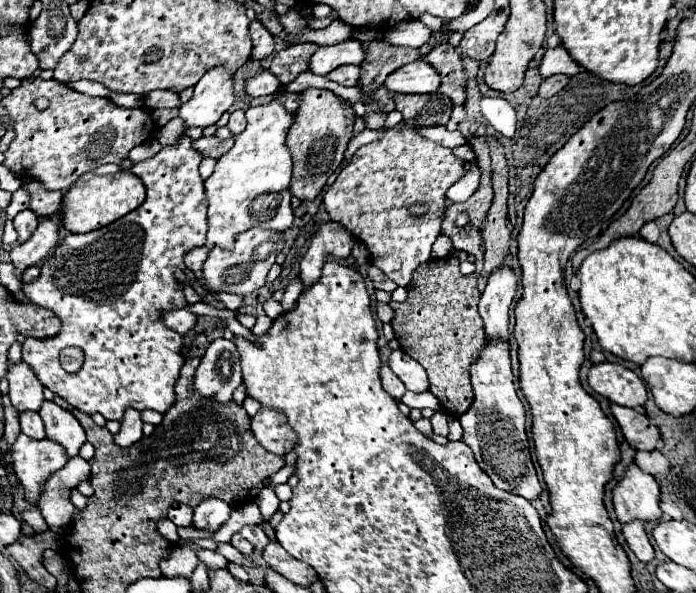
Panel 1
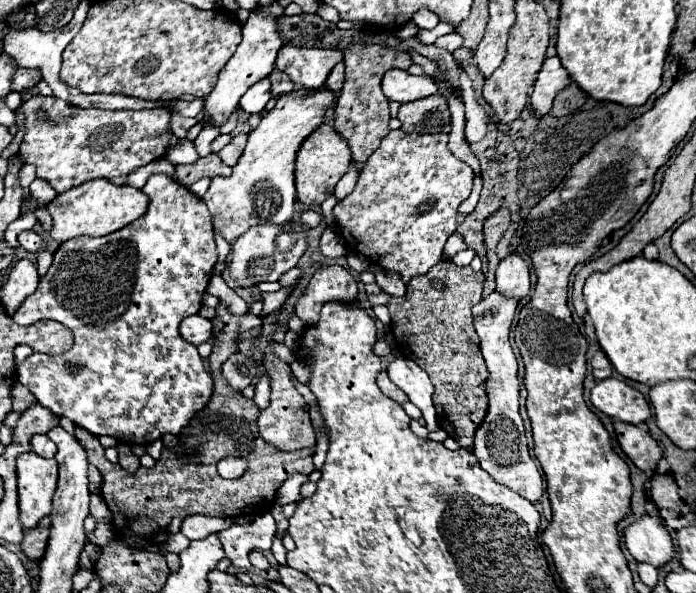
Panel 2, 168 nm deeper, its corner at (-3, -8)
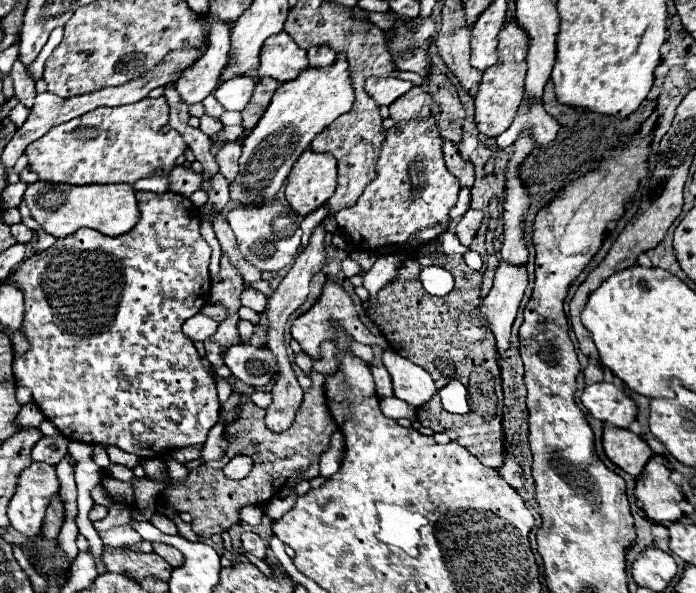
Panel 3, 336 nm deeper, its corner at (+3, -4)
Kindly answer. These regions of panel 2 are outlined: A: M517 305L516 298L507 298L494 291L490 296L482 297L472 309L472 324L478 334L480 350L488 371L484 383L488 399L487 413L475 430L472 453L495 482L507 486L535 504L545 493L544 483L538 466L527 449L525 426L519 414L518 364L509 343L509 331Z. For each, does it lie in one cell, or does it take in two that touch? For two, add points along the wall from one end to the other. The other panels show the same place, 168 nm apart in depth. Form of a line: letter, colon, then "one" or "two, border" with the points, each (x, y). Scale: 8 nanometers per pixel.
A: one

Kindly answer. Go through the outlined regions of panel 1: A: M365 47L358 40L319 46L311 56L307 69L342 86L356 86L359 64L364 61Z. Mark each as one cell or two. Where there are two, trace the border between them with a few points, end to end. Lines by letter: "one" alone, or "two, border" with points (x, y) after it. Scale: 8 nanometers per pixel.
A: two, border (358, 66), (351, 63), (342, 64), (325, 76)

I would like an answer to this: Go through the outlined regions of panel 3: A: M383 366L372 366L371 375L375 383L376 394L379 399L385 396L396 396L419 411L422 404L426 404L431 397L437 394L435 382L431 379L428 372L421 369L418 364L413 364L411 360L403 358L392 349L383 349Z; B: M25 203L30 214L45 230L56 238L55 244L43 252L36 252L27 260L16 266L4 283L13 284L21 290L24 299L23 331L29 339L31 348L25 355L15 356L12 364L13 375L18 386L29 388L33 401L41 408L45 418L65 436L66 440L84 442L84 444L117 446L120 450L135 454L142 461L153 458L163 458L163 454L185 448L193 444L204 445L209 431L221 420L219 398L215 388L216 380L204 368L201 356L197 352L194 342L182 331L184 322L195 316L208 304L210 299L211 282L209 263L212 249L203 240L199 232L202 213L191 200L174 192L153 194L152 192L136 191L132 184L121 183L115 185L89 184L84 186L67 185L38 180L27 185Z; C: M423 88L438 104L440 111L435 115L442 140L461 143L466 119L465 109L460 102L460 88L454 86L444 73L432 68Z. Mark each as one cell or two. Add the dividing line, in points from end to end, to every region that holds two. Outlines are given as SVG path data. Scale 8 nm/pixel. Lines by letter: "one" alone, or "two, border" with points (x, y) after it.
A: two, border (384, 364), (384, 368), (391, 379), (394, 395)
B: two, border (136, 191), (139, 217), (127, 231), (111, 236), (91, 227), (81, 227), (56, 239)
C: one

